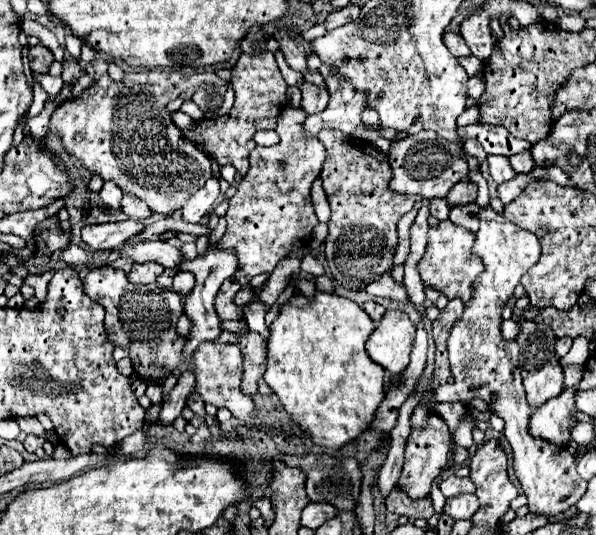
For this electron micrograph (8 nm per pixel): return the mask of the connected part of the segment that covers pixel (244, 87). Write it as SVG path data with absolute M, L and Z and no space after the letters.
M264 52L260 56L242 54L236 66L232 68L230 84L234 88L236 100L228 114L224 114L222 118L212 118L212 120L198 120L198 122L194 120L194 126L190 130L180 130L180 132L186 140L192 140L192 144L202 146L202 152L214 158L220 168L226 164L232 164L240 176L246 176L248 154L250 150L256 148L254 134L258 130L276 128L278 114L282 112L282 108L288 106L288 98L286 98L288 84L284 82L272 52Z

